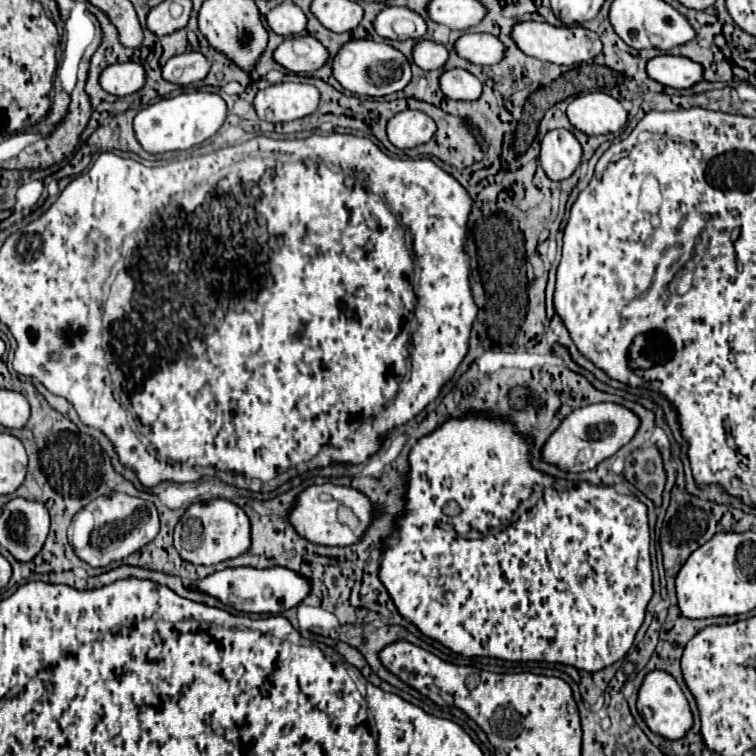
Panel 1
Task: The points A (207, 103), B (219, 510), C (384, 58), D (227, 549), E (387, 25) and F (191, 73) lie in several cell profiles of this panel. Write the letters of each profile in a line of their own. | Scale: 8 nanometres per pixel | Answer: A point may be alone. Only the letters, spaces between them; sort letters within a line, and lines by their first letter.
A
B D
C
E
F

